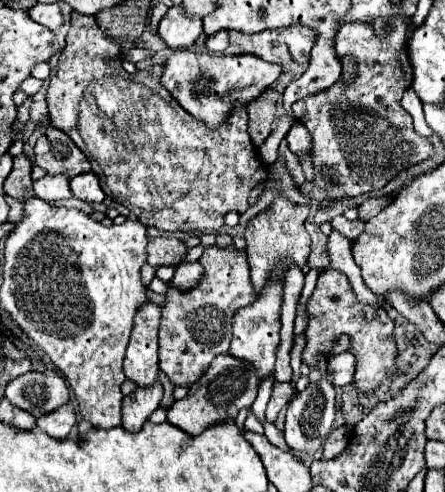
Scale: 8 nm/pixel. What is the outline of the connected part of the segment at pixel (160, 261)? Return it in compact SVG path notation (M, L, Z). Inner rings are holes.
M161 236L161 238L149 238L147 242L147 262L151 266L163 266L163 264L179 264L185 256L185 246L177 238Z

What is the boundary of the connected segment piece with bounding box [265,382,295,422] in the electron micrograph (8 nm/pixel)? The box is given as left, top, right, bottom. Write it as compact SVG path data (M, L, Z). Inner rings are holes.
M275 382L271 400L269 400L267 410L265 410L265 418L267 418L267 422L275 422L279 410L283 410L283 408L287 406L287 402L291 400L293 394L295 394L295 388L293 388L291 382Z

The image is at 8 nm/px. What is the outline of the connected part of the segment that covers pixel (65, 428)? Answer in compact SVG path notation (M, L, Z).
M65 404L65 406L57 408L55 412L37 418L37 426L57 440L65 440L75 422L77 422L77 418L75 418L75 410L71 404Z

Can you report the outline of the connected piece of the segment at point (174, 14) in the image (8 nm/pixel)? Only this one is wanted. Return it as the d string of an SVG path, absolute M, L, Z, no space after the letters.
M171 6L167 10L167 14L161 18L159 28L157 28L159 38L171 50L179 50L179 48L193 46L195 40L201 36L201 32L203 32L201 18L185 14L181 10L181 6Z

